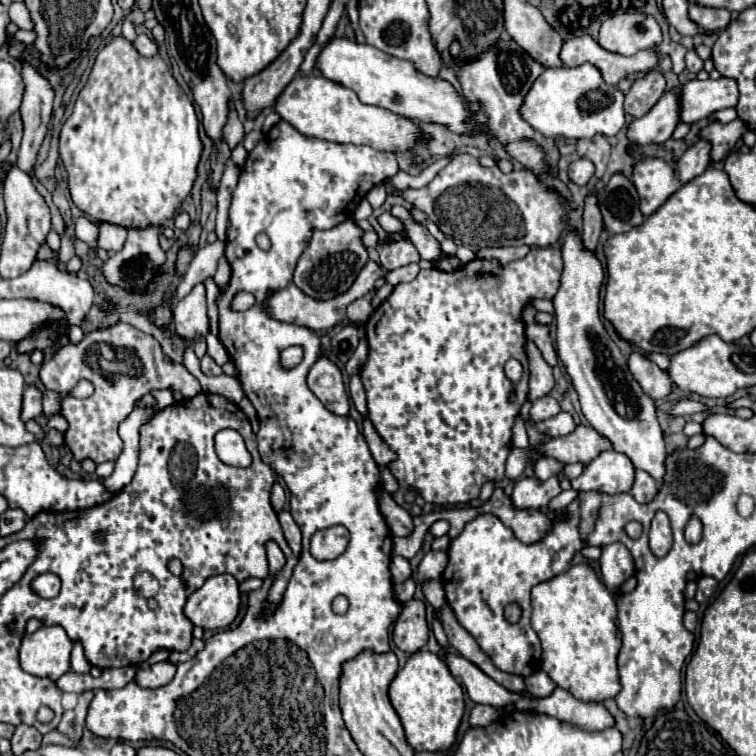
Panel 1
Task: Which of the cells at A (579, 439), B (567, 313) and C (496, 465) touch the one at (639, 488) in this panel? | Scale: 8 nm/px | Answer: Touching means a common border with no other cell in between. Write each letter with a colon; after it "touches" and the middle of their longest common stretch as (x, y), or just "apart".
A: apart
B: touches (650, 476)
C: apart

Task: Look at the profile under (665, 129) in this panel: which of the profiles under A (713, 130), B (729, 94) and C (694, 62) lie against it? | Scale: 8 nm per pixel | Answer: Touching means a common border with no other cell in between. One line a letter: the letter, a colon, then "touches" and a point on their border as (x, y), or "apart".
A: apart
B: touches (678, 104)
C: apart

